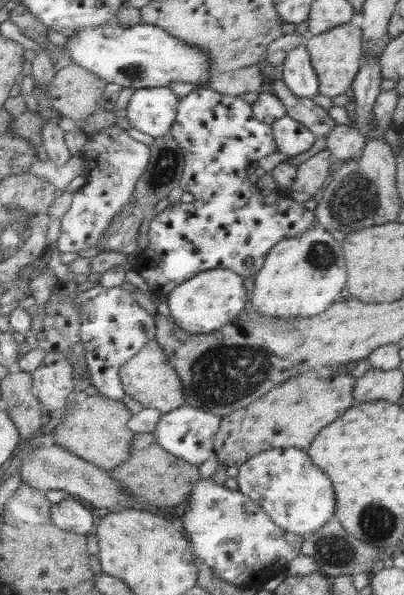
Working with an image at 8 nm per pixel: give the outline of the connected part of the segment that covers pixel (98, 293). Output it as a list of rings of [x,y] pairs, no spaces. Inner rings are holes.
[[[102,284],[85,291],[77,298],[76,306],[85,311],[82,344],[86,349],[85,362],[91,385],[99,389],[100,395],[109,399],[121,400],[127,396],[121,369],[137,356],[151,341],[157,339],[158,316],[151,316],[141,307],[141,300],[129,288],[106,288]]]

